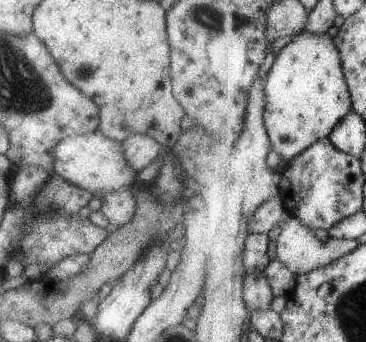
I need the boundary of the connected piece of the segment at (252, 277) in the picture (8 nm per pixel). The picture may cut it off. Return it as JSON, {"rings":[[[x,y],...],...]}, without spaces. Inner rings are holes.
{"rings":[[[251,269],[244,278],[243,299],[251,316],[258,310],[271,309],[274,295],[264,269]]]}

